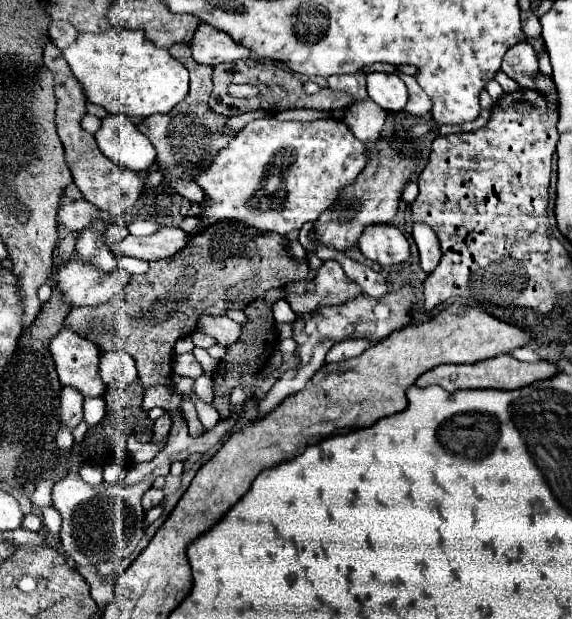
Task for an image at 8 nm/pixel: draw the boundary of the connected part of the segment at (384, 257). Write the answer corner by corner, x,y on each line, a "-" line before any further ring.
369,226
361,236
359,250
365,258
383,266
401,264
409,258
409,242
395,226

